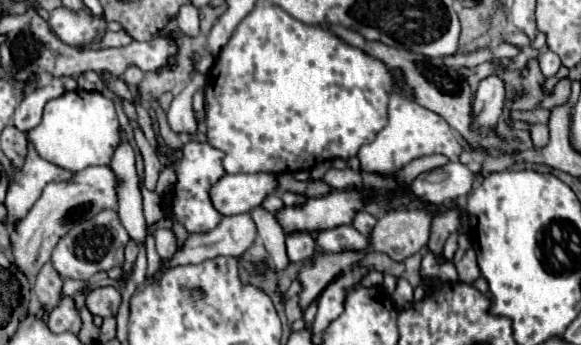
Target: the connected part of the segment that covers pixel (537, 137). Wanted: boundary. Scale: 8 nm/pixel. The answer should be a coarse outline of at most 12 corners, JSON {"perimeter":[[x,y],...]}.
{"perimeter":[[532,125],[530,137],[536,147],[548,143],[548,127]]}

